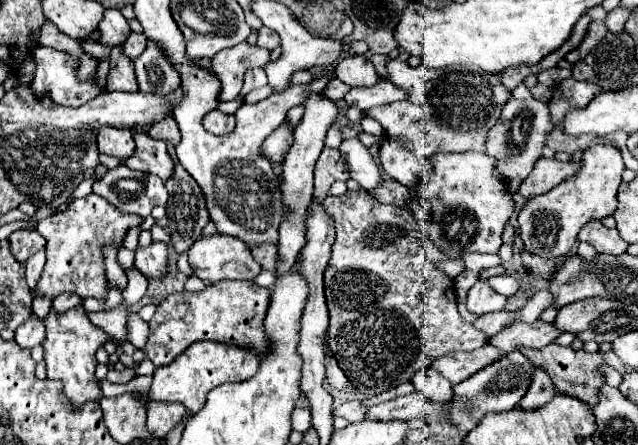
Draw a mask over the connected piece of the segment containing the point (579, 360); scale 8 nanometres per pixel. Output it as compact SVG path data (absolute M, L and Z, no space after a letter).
M547 345L543 349L523 349L521 351L527 359L531 359L531 363L535 367L543 367L555 387L565 393L565 395L571 395L571 393L578 393L580 401L587 403L590 407L593 407L598 401L599 389L605 385L605 375L601 373L601 365L603 365L603 357L599 353L585 353L585 351L573 351L571 347L561 347L561 345Z

